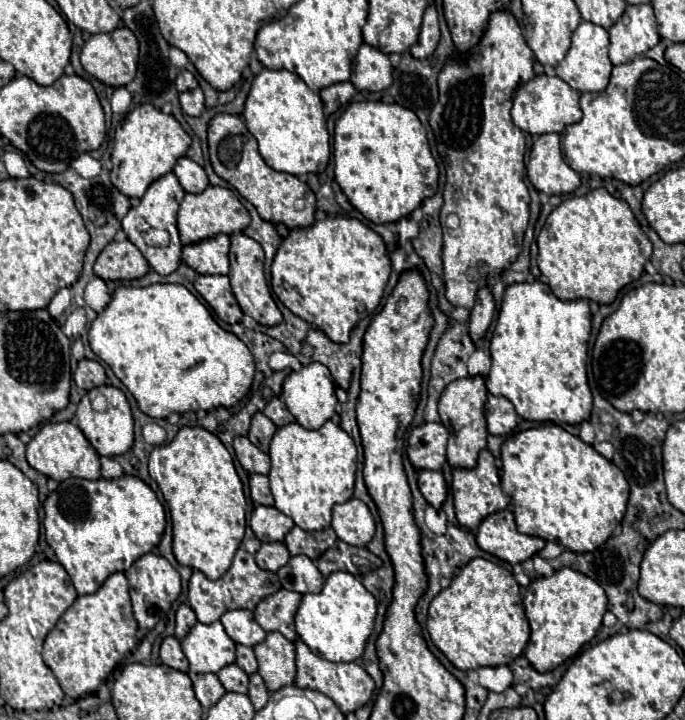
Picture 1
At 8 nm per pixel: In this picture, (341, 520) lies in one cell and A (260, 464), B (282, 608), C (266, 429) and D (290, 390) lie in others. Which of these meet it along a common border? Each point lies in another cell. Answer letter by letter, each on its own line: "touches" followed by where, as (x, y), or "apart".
A: apart
B: apart
C: apart
D: apart

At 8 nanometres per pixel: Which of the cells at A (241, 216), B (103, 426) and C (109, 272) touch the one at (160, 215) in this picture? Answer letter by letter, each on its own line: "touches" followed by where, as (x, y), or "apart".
A: touches (176, 221)
B: apart
C: touches (139, 251)

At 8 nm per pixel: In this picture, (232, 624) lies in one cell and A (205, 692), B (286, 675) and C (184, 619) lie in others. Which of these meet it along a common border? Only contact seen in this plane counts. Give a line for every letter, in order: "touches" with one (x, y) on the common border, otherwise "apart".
A: apart
B: touches (260, 641)
C: apart

